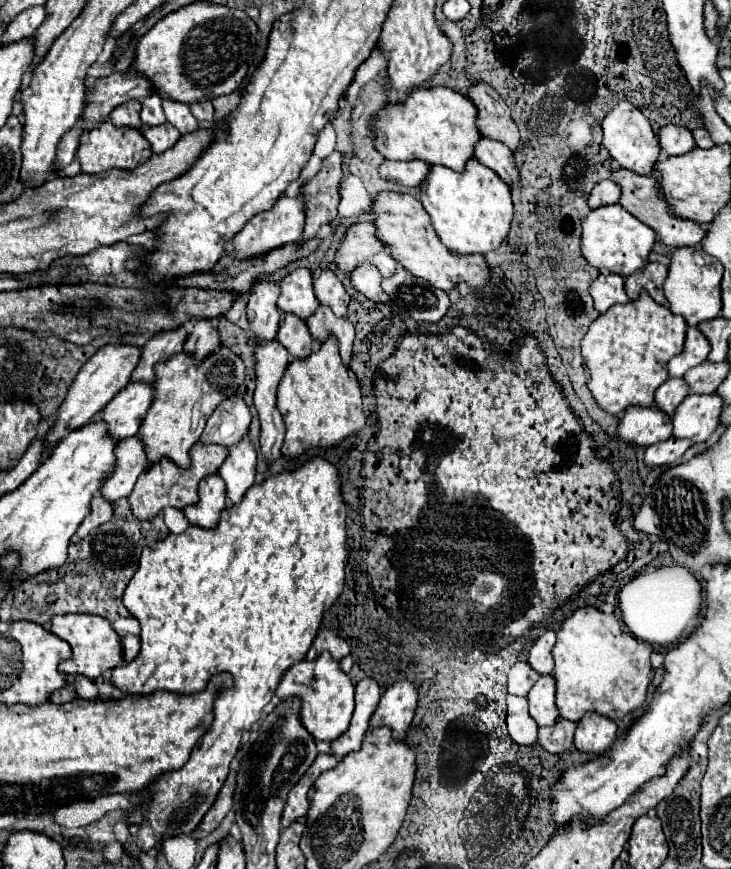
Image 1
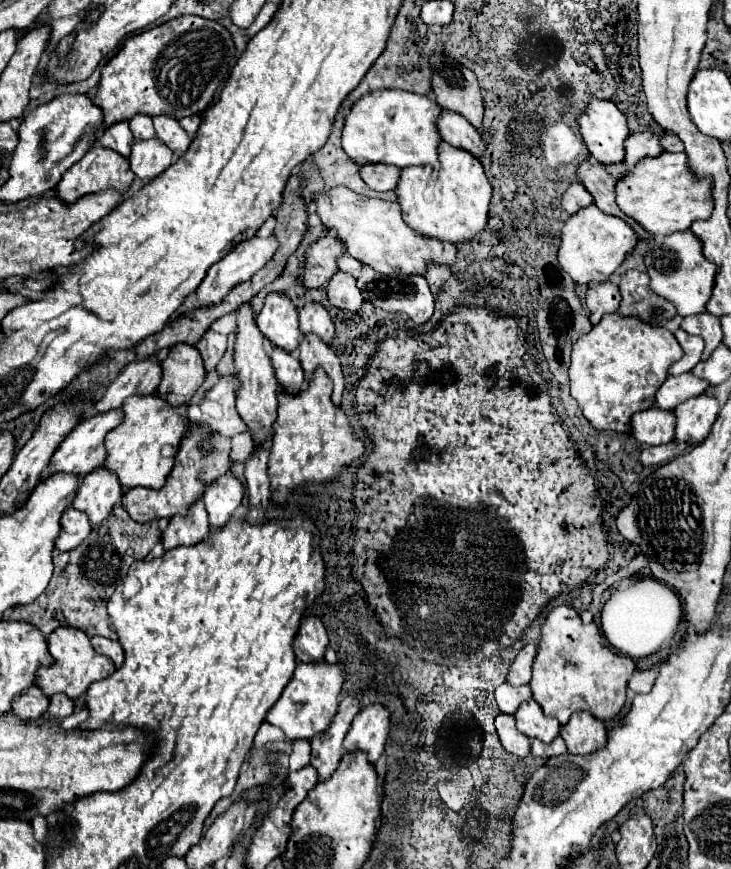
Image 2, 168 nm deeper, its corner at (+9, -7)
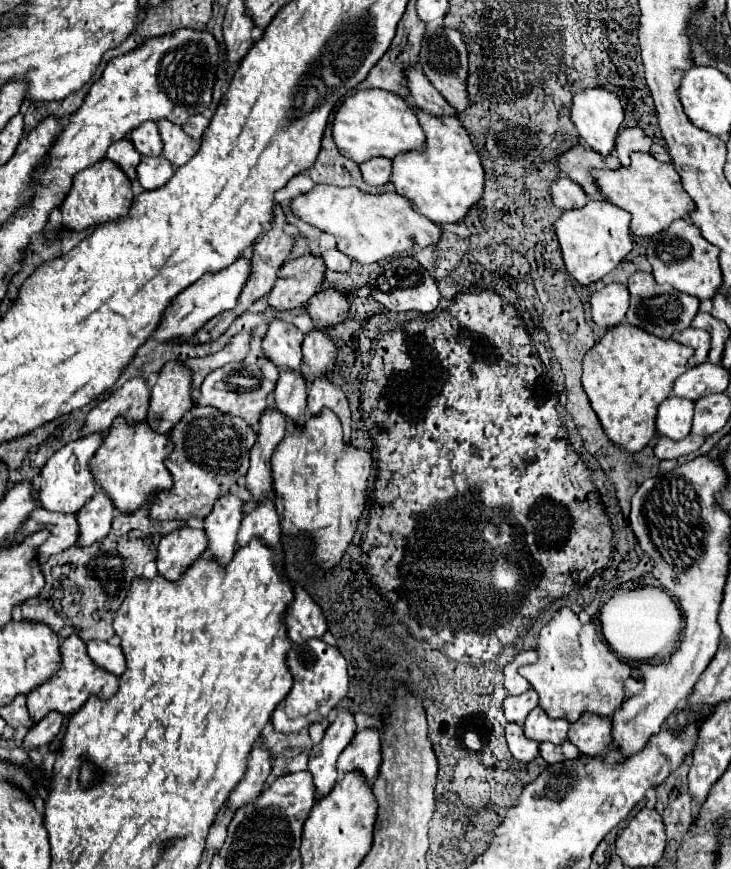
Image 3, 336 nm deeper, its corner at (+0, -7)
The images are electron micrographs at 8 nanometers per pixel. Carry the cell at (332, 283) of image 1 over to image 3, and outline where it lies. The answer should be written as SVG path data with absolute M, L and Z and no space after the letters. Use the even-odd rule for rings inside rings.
M311 330L303 340L303 368L301 374L307 384L321 376L329 376L335 366L335 344L321 330Z

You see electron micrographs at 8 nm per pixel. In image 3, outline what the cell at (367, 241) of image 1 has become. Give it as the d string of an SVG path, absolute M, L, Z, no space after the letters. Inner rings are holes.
M303 256L285 262L277 272L277 282L269 292L269 306L283 312L305 306L319 290L325 276L325 264L319 256Z

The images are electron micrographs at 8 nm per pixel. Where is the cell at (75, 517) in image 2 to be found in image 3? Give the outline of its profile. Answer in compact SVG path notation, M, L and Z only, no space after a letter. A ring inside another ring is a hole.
M43 508L33 510L33 516L29 516L29 520L21 526L21 532L17 532L17 542L21 544L25 536L31 536L33 532L39 532L41 528L49 528L49 540L45 540L45 544L41 546L41 558L63 552L65 548L71 548L77 544L79 526L75 516L45 512Z

